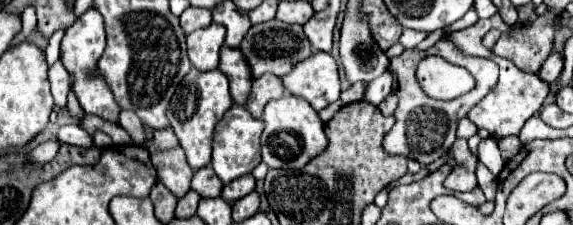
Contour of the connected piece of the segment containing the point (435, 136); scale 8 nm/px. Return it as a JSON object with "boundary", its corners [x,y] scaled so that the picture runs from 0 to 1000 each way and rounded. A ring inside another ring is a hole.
{"boundary":[[[778,178],[761,187],[743,231],[705,222],[698,249],[681,267],[681,320],[688,338],[688,418],[698,436],[698,462],[695,462],[695,480],[688,498],[691,551],[677,587],[677,604],[670,613],[670,667],[677,684],[702,684],[709,702],[723,702],[733,729],[754,729],[757,711],[764,711],[768,693],[775,693],[785,667],[785,649],[796,622],[799,542],[820,498],[824,471],[831,471],[852,409],[859,409],[866,364],[869,364],[869,293],[866,293],[866,276],[848,267],[848,258],[813,249],[789,187],[778,187]],[[747,240],[771,249],[775,267],[792,267],[796,293],[817,293],[817,320],[827,338],[831,382],[817,418],[810,418],[803,436],[792,436],[785,453],[768,453],[768,444],[754,444],[754,436],[740,427],[740,409],[733,409],[733,382],[729,382],[729,364],[723,347],[723,311],[726,311],[726,284]]]}

